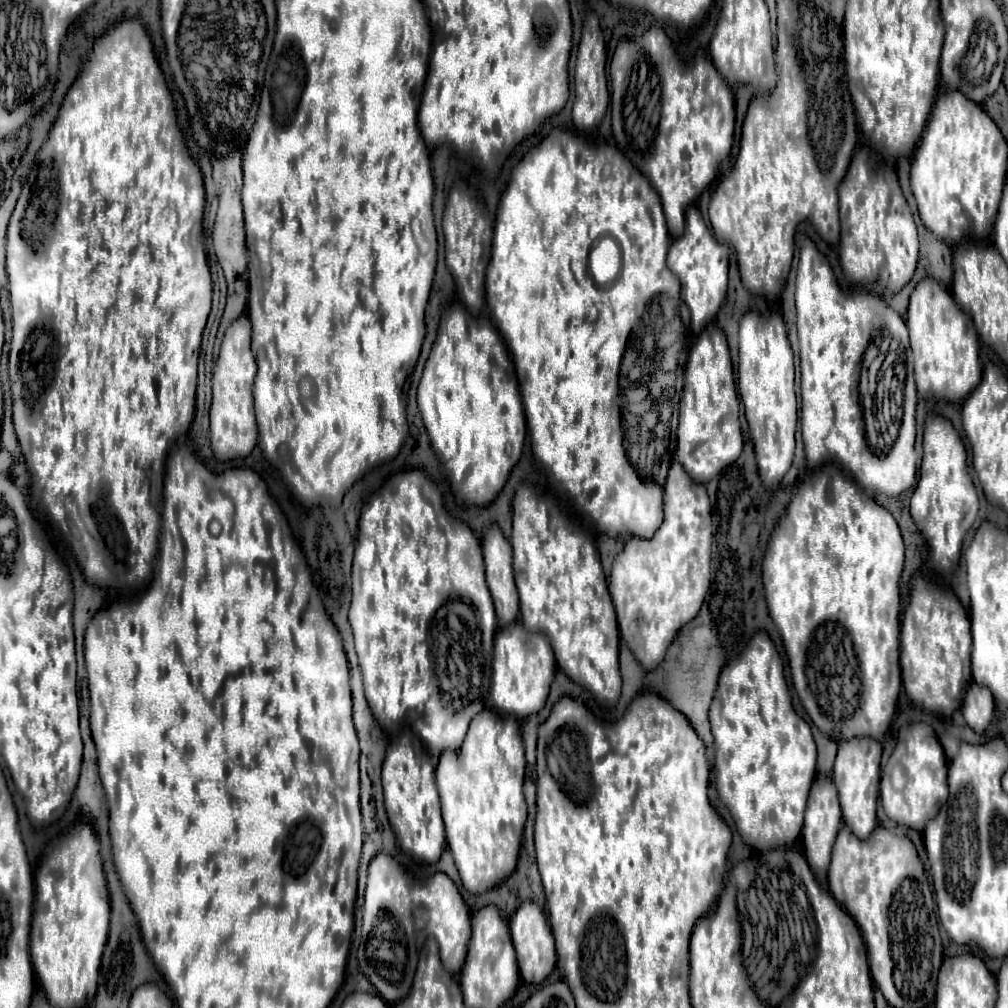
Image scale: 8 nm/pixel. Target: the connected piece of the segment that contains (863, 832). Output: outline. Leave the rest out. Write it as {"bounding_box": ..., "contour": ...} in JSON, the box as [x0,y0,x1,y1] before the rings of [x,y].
{"bounding_box":[833,739,881,839],"contour":[[[853,739],[841,741],[839,753],[833,767],[833,781],[839,791],[839,801],[843,809],[843,821],[853,829],[853,833],[861,839],[869,837],[869,833],[877,825],[877,795],[879,795],[879,769],[881,769],[881,743],[877,739]]]}

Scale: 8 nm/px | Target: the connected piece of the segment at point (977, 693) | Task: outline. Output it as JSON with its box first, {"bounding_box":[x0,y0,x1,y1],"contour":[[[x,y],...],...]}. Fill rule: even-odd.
{"bounding_box":[961,681,993,733],"contour":[[[971,681],[961,703],[961,713],[967,725],[977,733],[983,733],[991,721],[993,707],[993,695],[989,693],[989,689],[985,689],[985,685],[977,685],[975,681]]]}

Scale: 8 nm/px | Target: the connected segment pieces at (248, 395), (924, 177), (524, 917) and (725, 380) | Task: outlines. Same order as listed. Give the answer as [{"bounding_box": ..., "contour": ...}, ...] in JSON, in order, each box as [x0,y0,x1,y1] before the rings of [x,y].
[{"bounding_box":[211,315,257,459],"contour":[[[249,315],[237,317],[225,331],[221,353],[213,369],[213,403],[211,403],[211,449],[217,459],[247,457],[257,445],[257,421],[253,411],[253,381],[257,375],[257,361],[251,351],[251,321]]]},{"bounding_box":[911,91,1007,245],"contour":[[[943,91],[911,159],[911,189],[923,223],[949,245],[965,235],[985,239],[993,229],[1005,173],[1007,143],[995,121],[961,91]]]},{"bounding_box":[509,901,557,983],"contour":[[[523,901],[517,911],[509,919],[509,929],[513,937],[513,945],[517,951],[517,965],[523,981],[527,983],[541,983],[555,967],[557,955],[555,955],[555,945],[553,945],[553,933],[549,929],[549,921],[543,913],[543,909],[533,903],[533,901]]]},{"bounding_box":[675,323,743,483],"contour":[[[709,323],[697,337],[687,361],[675,459],[683,465],[689,477],[693,477],[693,481],[707,483],[717,473],[721,473],[721,469],[731,465],[741,455],[741,451],[743,435],[729,343],[725,333],[715,323]]]}]

